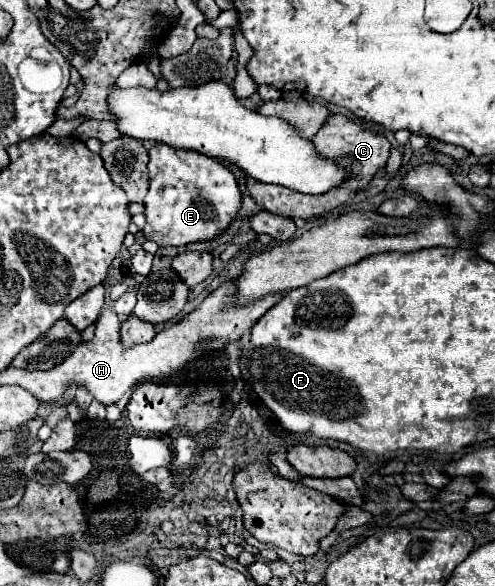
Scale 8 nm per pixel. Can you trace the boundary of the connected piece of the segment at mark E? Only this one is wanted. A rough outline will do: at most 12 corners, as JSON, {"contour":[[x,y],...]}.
{"contour":[[155,144],[143,234],[219,238],[241,210],[233,172]]}

